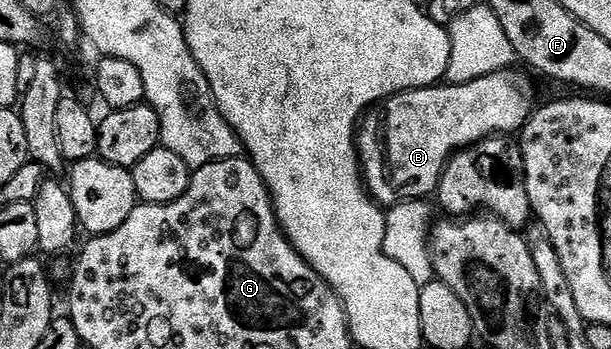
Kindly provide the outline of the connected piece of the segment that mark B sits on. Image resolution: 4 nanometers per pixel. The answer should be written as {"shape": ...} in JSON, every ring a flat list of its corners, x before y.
{"shape":[[504,70,477,78,473,82,453,84,440,82,429,88,414,88,399,92,385,102,383,112,383,157,375,156,375,124,370,118,364,119,357,136,359,163,367,191,380,205,394,206,401,200,421,200,438,189,439,179,445,166,456,152,479,144,482,140,502,137,504,134,522,133,527,119,537,107,535,88,528,73]]}

